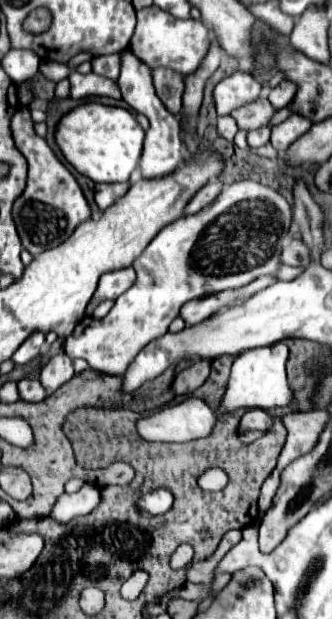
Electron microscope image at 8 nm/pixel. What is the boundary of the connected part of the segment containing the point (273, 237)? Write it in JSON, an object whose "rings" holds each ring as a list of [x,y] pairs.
{"rings":[[[243,180],[243,182],[233,182],[229,186],[223,186],[221,194],[199,214],[191,218],[179,218],[167,224],[151,240],[151,244],[143,250],[143,254],[133,262],[133,268],[137,272],[135,284],[115,300],[115,306],[103,320],[93,320],[85,316],[75,326],[73,334],[65,338],[63,352],[73,360],[75,358],[87,360],[93,370],[123,376],[129,364],[141,352],[141,348],[167,332],[169,324],[179,316],[179,310],[185,302],[193,298],[209,296],[221,290],[235,290],[235,288],[247,286],[249,282],[253,282],[263,274],[277,274],[277,278],[281,280],[297,278],[305,268],[291,268],[291,266],[279,264],[281,238],[289,232],[291,214],[293,214],[291,204],[279,192],[259,182]]]}

